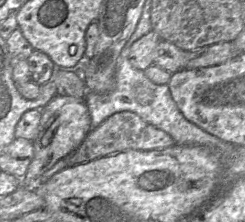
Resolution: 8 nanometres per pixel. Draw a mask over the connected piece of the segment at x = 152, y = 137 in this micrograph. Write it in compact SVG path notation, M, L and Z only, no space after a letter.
M124 111L110 116L97 128L91 130L80 146L67 157L67 162L68 167L72 167L127 150L151 151L173 145L175 145L174 139L166 132L145 122L137 114Z

